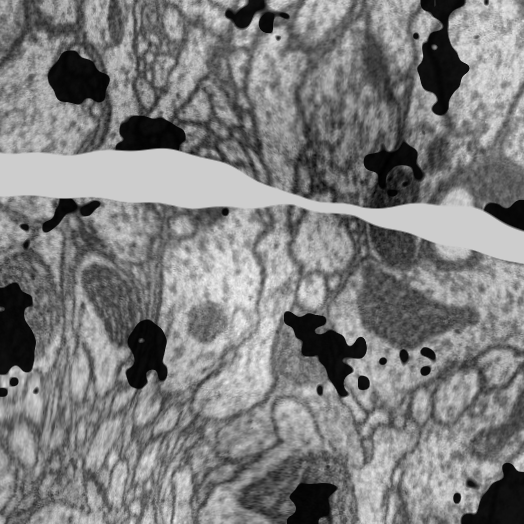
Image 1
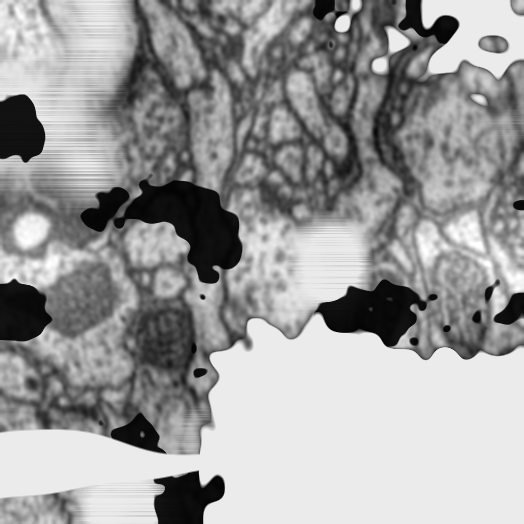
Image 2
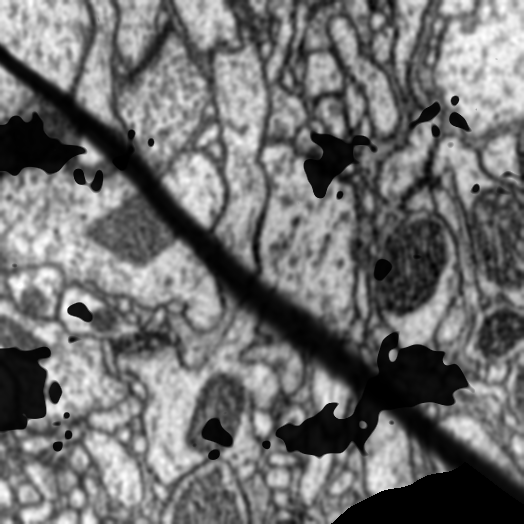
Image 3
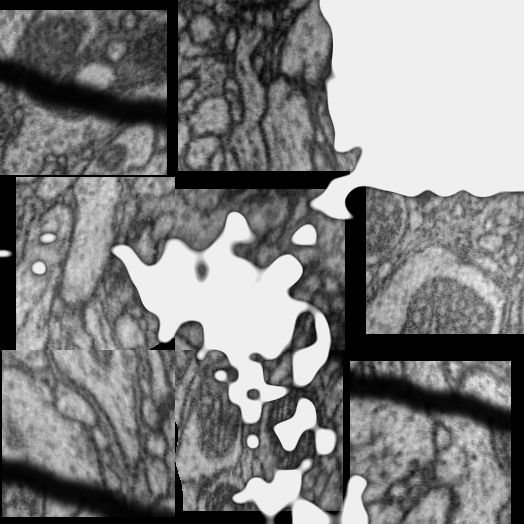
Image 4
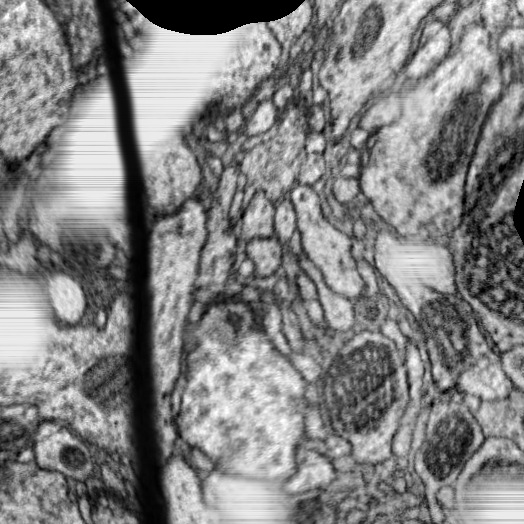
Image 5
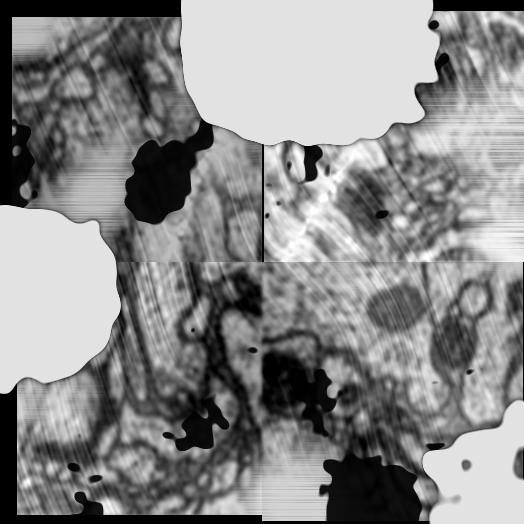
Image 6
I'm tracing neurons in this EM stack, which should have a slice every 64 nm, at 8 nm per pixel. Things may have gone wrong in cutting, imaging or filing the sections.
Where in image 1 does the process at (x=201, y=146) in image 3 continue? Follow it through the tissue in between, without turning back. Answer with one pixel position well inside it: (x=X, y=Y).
(x=305, y=184)

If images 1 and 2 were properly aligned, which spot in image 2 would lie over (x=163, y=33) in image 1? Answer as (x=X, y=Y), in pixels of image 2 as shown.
(x=318, y=30)

